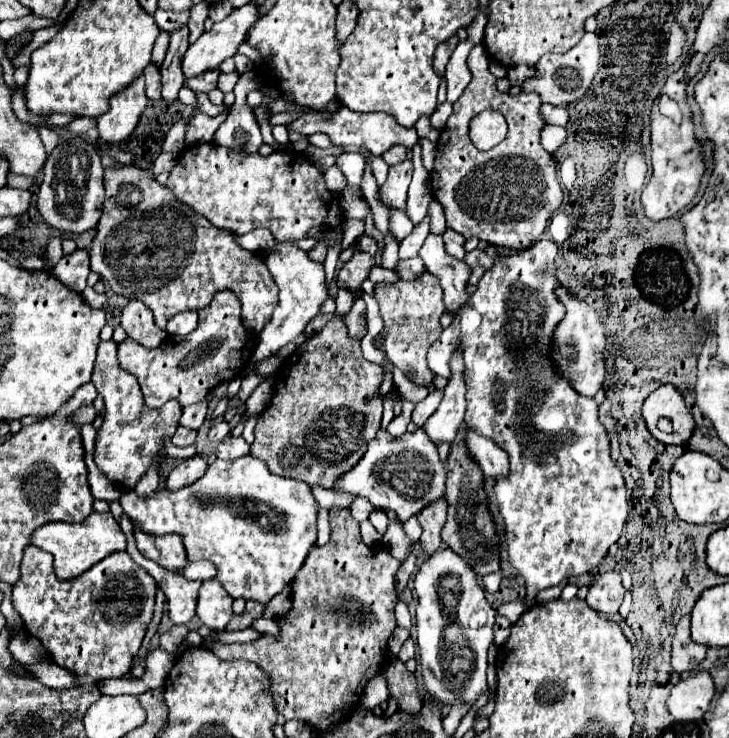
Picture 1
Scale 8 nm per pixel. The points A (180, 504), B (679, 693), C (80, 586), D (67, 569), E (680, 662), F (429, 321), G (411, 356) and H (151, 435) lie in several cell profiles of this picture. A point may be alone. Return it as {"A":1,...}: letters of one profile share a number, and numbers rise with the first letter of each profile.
{"A":1,"B":2,"C":3,"D":4,"E":5,"F":6,"G":6,"H":7}

